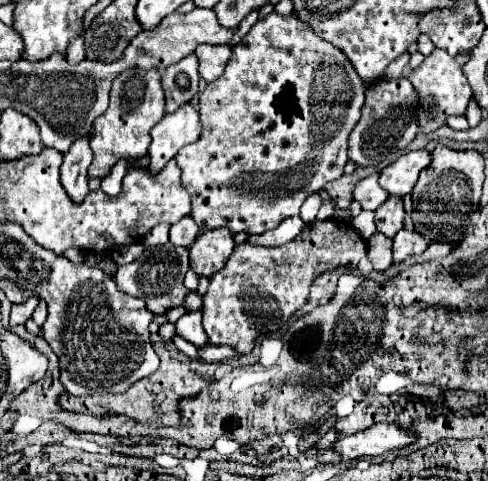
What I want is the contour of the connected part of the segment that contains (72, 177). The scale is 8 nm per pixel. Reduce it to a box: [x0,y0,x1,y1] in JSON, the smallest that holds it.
[61,139,93,203]

